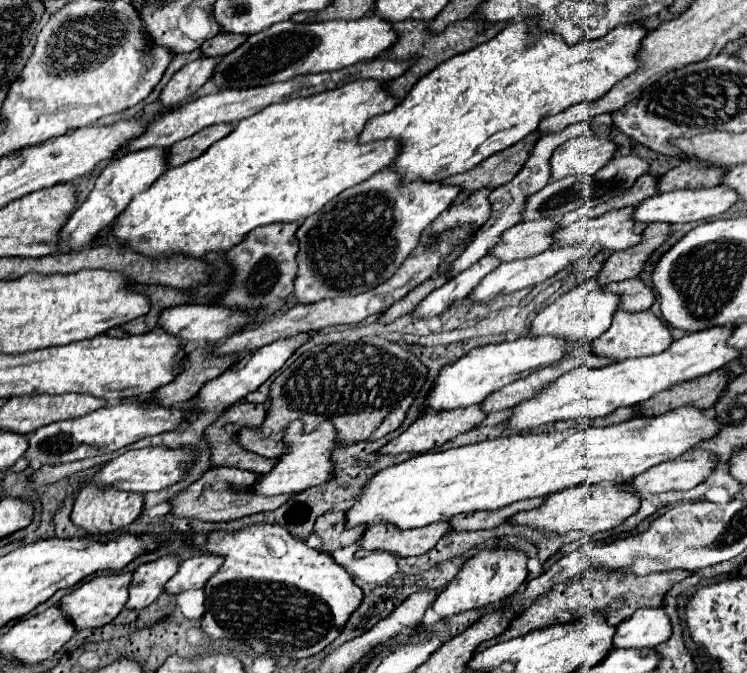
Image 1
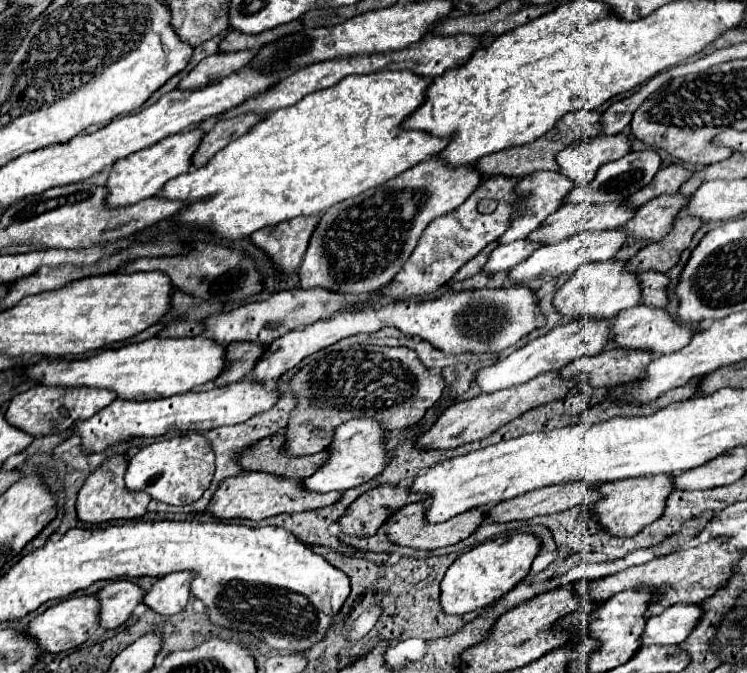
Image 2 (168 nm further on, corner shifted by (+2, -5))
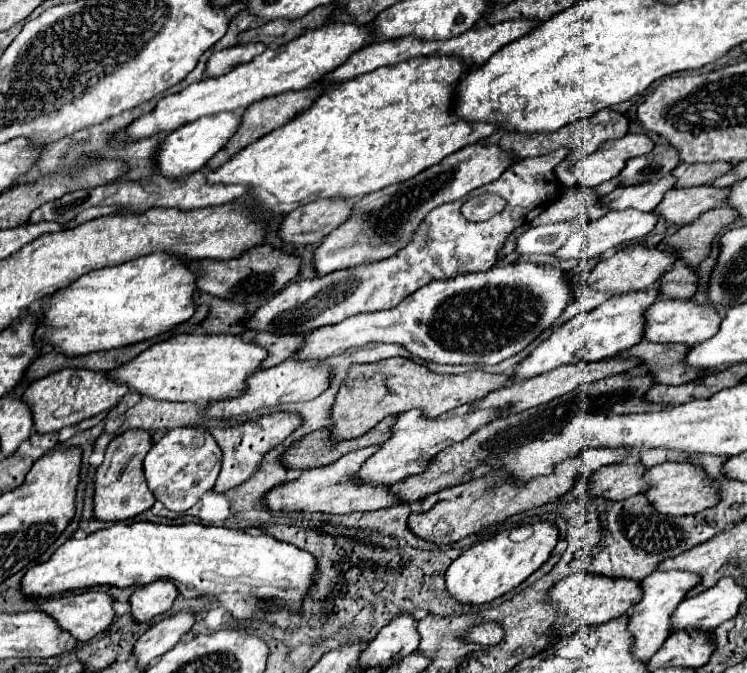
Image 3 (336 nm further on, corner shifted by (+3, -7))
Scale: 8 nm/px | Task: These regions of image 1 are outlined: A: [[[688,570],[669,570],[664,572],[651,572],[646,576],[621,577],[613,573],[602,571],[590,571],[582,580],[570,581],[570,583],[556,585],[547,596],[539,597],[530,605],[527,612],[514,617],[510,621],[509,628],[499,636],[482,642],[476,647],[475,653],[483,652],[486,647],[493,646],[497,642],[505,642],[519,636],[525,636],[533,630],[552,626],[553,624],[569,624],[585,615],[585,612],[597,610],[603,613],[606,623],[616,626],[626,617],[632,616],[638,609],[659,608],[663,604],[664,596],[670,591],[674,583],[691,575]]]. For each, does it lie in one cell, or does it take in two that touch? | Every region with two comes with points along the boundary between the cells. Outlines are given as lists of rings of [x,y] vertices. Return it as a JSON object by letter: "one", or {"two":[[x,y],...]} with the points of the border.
{"A":"one"}

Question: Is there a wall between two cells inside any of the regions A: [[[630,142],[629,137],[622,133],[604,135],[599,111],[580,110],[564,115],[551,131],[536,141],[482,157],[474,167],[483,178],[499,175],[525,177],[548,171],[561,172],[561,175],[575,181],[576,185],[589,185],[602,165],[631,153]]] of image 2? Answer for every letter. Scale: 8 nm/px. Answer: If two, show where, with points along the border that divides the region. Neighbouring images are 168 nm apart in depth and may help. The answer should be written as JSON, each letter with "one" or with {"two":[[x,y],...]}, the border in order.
{"A":{"two":[[603,134],[568,144],[555,157],[560,171]]}}

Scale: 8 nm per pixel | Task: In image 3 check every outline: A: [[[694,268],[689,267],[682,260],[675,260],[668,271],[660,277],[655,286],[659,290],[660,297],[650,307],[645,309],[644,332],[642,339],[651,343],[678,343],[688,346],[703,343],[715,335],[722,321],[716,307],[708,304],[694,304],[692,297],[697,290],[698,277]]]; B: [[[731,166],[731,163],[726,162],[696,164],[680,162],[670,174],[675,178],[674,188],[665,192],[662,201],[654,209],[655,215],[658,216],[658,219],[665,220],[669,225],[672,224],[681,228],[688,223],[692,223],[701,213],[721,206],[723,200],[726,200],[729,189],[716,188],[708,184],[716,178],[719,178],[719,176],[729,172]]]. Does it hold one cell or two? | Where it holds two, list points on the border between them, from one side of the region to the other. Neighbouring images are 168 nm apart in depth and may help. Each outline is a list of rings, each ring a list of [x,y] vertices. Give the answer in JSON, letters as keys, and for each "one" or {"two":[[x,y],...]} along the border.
{"A":{"two":[[660,297],[676,299],[691,300]]},"B":{"two":[[707,185],[699,184],[674,188]]}}

